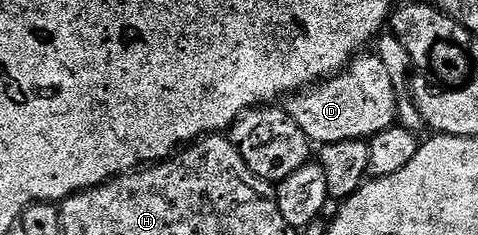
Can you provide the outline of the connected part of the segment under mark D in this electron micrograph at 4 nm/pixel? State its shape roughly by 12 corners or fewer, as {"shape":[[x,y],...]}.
{"shape":[[377,55],[296,92],[283,109],[317,145],[394,126]]}

